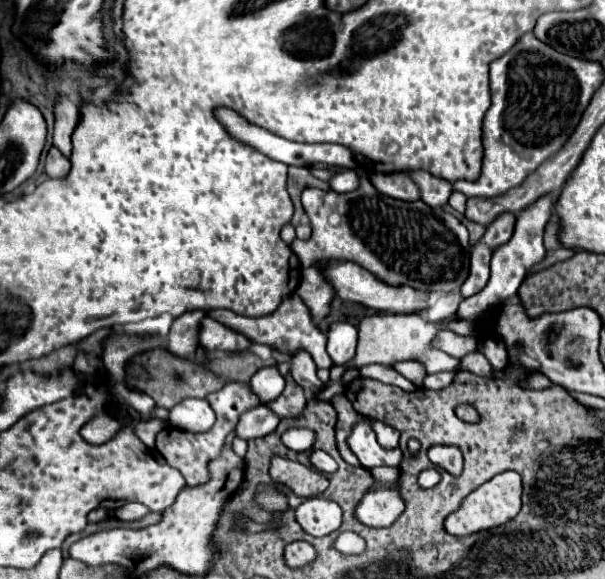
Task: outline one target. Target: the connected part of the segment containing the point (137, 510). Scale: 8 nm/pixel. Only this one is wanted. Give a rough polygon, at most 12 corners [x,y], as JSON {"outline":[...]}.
{"outline":[[126,503],[114,511],[124,521],[140,519],[148,513],[142,503]]}

